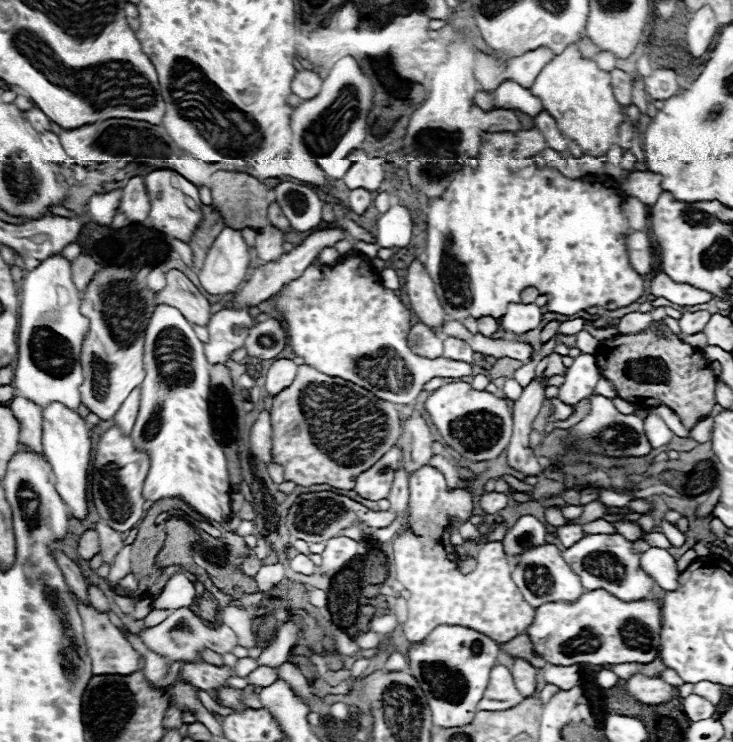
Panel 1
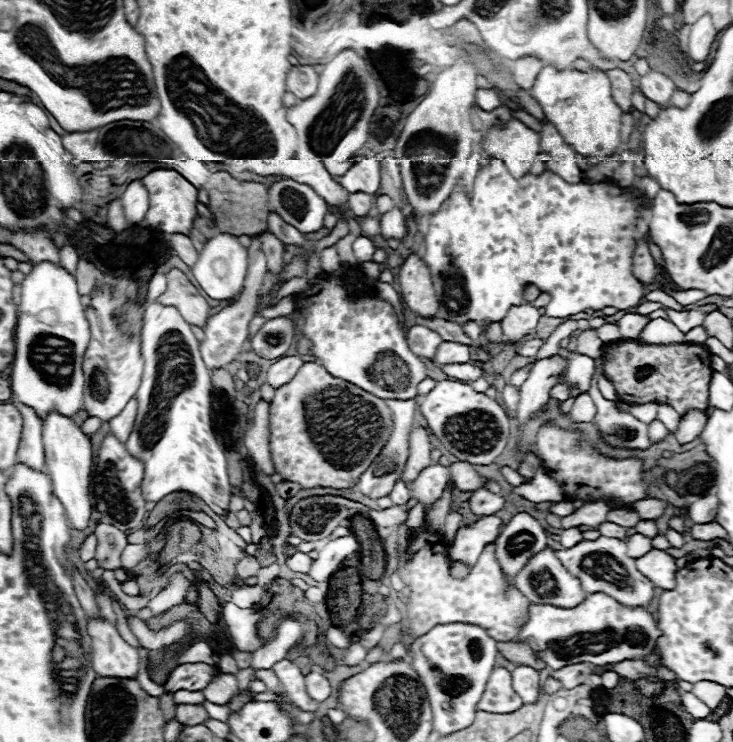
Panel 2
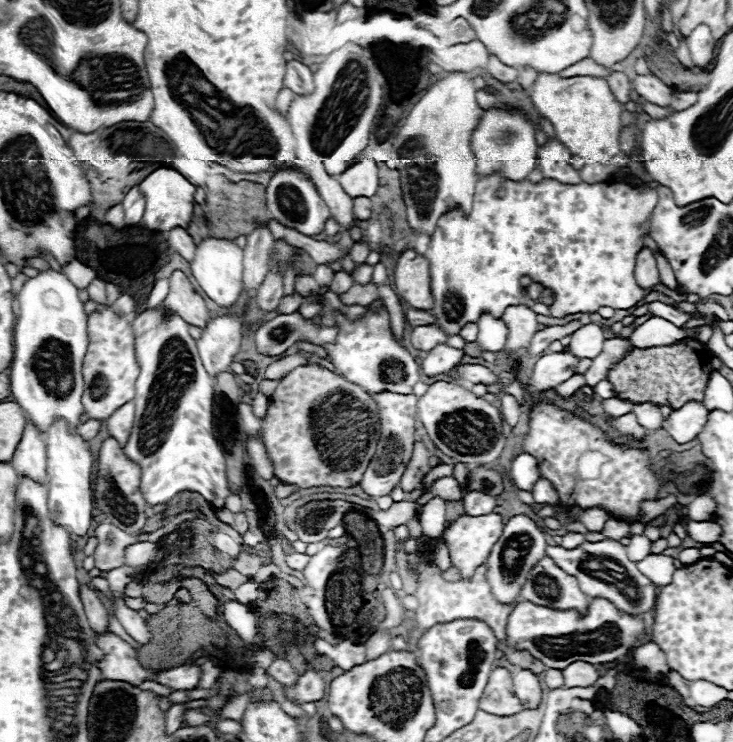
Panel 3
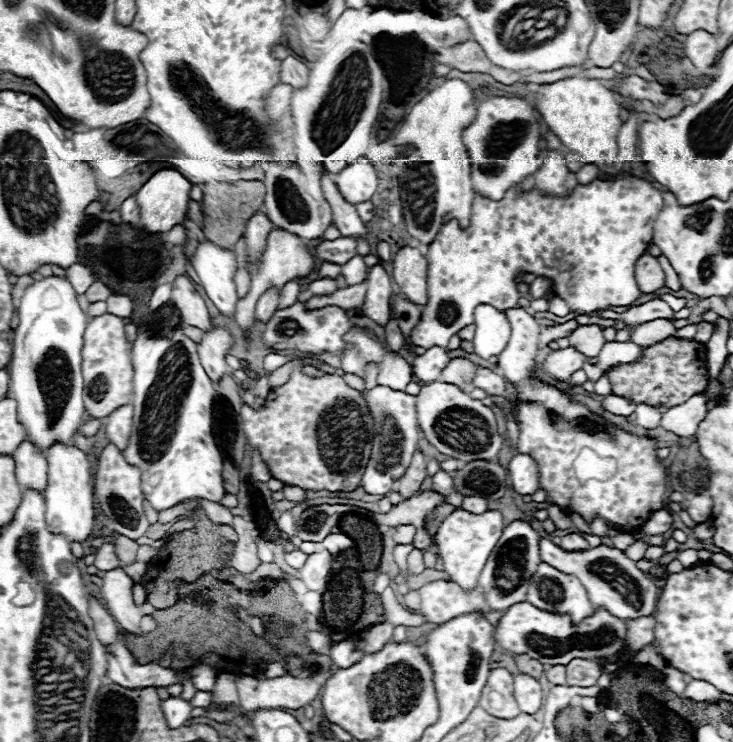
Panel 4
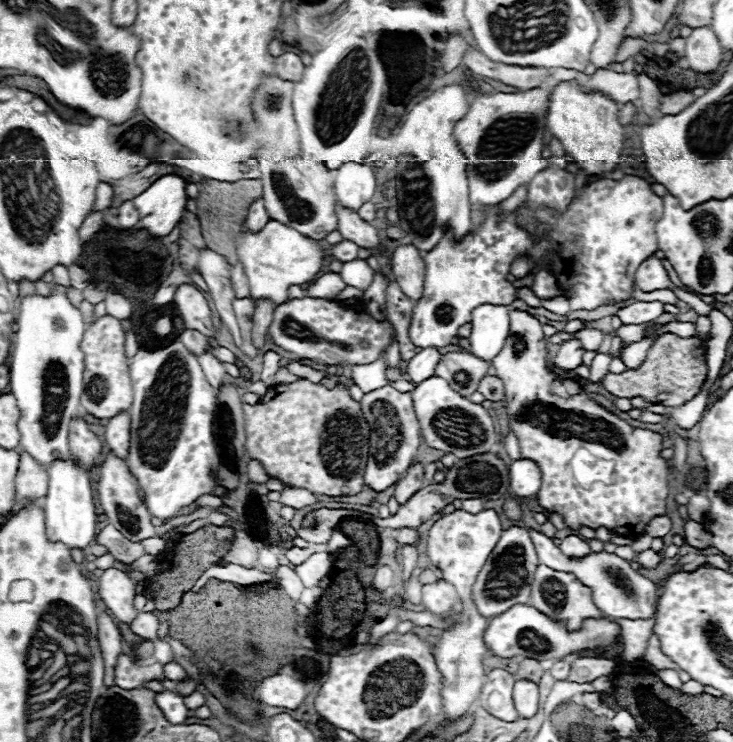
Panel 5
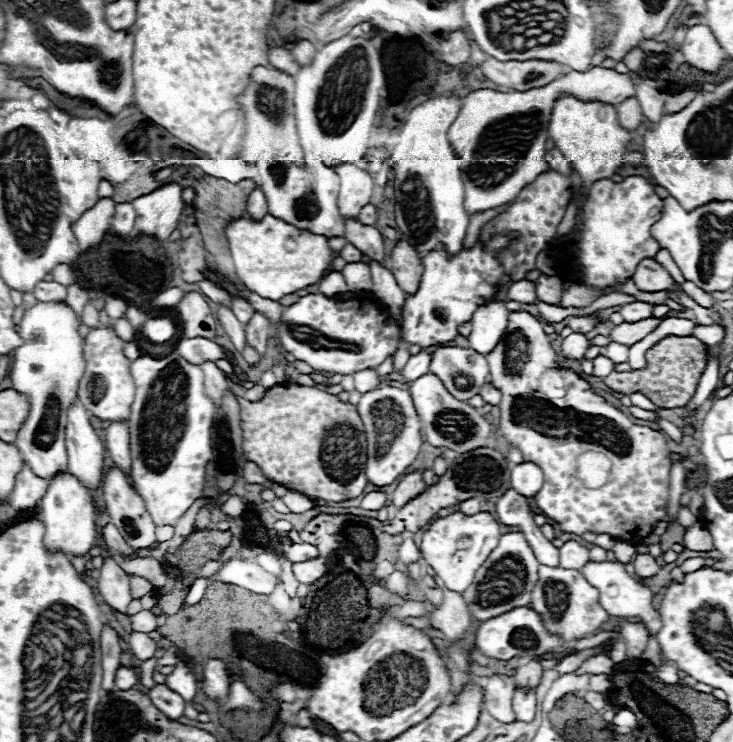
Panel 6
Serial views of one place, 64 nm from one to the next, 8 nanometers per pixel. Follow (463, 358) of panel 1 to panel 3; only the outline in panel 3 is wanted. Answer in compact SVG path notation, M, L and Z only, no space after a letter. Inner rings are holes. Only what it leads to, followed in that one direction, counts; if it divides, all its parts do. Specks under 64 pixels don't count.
M438 344L428 352L428 356L420 362L420 366L426 376L434 376L448 372L452 366L462 364L462 358L464 358L464 350L452 348L448 344Z

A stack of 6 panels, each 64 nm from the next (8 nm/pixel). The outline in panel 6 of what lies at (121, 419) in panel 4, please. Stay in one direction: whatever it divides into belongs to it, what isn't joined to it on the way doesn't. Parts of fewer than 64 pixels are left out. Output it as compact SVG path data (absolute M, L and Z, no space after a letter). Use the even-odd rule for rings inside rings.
M110 422L106 428L106 450L110 458L130 476L130 434L126 422Z

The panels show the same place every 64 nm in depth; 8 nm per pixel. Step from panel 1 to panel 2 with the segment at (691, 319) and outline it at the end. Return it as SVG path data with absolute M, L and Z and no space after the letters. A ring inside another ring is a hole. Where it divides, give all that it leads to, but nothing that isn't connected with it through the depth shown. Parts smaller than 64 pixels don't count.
M666 310L666 314L670 316L670 320L686 334L696 326L702 326L706 314L700 310L686 310L686 312L676 312L676 310Z

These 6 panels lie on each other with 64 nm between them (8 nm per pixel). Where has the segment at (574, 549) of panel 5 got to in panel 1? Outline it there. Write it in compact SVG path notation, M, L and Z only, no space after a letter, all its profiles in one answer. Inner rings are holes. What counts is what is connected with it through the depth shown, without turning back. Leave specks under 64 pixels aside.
M566 524L566 526L560 526L556 530L560 542L570 548L572 544L576 544L580 538L584 538L584 530L582 530L582 524Z

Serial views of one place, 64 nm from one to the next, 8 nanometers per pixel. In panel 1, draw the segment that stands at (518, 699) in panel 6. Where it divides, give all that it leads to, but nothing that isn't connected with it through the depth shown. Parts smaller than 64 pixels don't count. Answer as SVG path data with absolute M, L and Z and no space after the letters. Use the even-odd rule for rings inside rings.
M514 660L512 676L514 676L516 688L520 690L522 696L530 696L534 692L538 670L532 664L528 664L528 660Z

